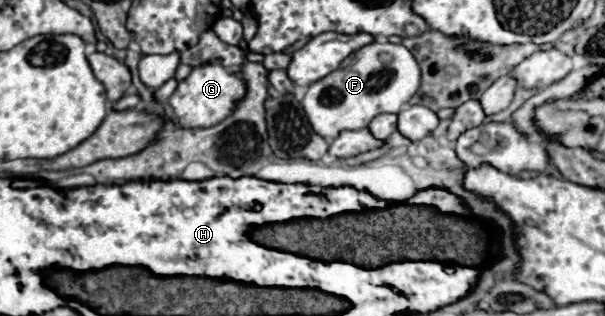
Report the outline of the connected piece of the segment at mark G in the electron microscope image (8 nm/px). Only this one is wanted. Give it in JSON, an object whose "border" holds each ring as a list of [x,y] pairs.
{"border":[[[212,62],[194,68],[186,80],[178,82],[178,88],[170,96],[168,104],[182,128],[210,128],[232,114],[236,102],[244,96],[244,92],[246,88],[238,74],[230,74],[220,62]]]}

